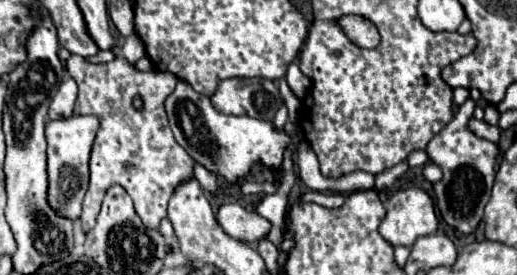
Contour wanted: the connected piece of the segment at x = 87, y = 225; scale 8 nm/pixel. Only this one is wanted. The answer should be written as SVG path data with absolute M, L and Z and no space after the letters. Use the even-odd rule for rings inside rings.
M77 54L69 56L67 72L79 86L75 110L89 110L89 114L99 118L99 130L89 160L91 182L81 214L83 232L93 228L103 196L113 184L125 188L133 200L135 212L147 228L159 228L159 220L167 216L167 202L177 184L193 178L193 160L175 142L163 108L165 98L177 84L177 76L171 72L157 72L155 68L139 72L125 58L115 58L107 64L91 64ZM135 94L143 98L143 112L135 110L131 104Z

